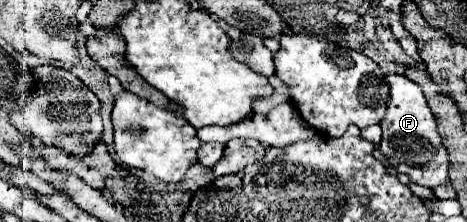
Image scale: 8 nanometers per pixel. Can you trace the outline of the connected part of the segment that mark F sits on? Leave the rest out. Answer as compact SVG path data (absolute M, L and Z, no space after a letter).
M388 75L386 81L390 85L390 99L388 99L386 117L380 123L382 127L380 151L388 157L390 165L398 173L406 173L418 185L434 189L438 185L450 183L448 149L444 149L444 139L438 133L436 117L430 111L420 85L416 85L404 75Z

